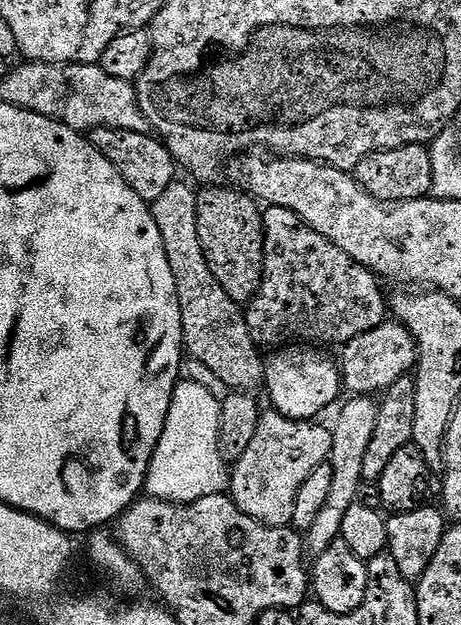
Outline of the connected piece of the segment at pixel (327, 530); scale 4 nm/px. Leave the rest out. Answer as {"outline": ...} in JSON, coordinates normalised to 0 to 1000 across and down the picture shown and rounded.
{"outline":[[[761,635],[755,645],[735,658],[727,670],[727,683],[716,685],[718,733],[722,770],[714,781],[714,792],[688,827],[675,835],[657,856],[657,875],[698,878],[718,875],[735,862],[740,834],[748,834],[748,821],[781,797],[779,778],[790,778],[792,768],[783,757],[783,738],[792,731],[792,718],[800,718],[800,704],[809,699],[809,680],[818,677],[822,646],[805,635]]]}

